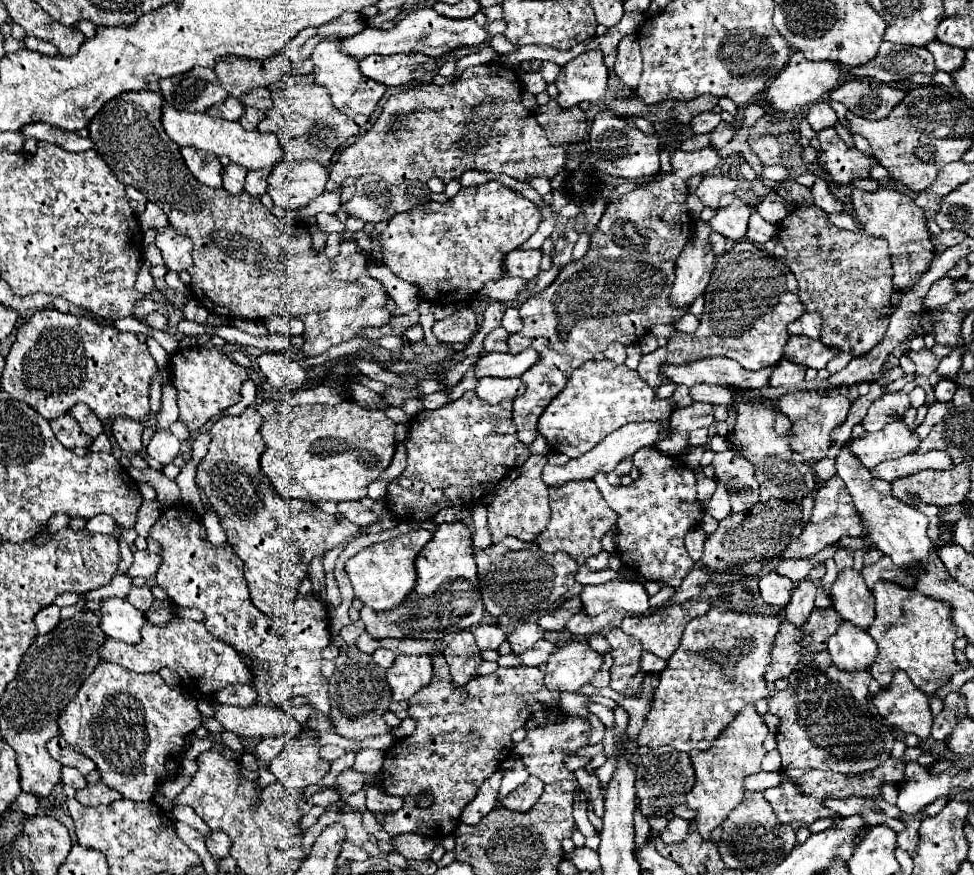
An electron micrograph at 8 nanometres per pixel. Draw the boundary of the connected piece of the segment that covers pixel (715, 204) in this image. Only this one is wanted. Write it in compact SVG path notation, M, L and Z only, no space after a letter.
M707 175L697 187L697 197L705 207L719 209L719 197L725 195L727 189L737 189L737 181L723 175Z

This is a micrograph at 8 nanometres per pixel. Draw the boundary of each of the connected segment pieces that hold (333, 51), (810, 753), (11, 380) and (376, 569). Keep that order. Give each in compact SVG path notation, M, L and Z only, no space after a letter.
M321 39L317 43L317 47L311 53L311 61L313 61L311 75L317 85L323 85L325 89L329 89L331 101L341 113L349 115L357 125L365 125L387 87L383 83L363 77L359 73L359 61L355 61L353 57L347 57L345 53L339 53L339 41L343 39Z
M827 651L821 653L807 653L799 659L793 673L789 675L789 687L785 691L775 693L769 697L769 711L779 717L777 729L777 749L783 757L781 771L787 777L801 777L809 769L821 771L837 771L837 773L867 773L875 767L883 765L889 759L895 735L893 727L879 723L875 715L869 711L869 693L867 687L871 683L871 673L843 673L835 669Z
M41 309L17 327L15 343L7 355L7 365L3 369L1 391L7 391L19 401L25 401L45 419L55 419L69 411L73 405L85 403L103 421L113 421L117 417L141 421L149 413L149 389L155 373L157 365L149 353L147 343L137 341L133 333L115 331L109 325L99 325L81 315L75 317L65 315L57 309Z
M417 529L417 531L409 531L405 535L399 535L395 539L389 539L385 543L371 545L371 547L359 551L357 555L353 555L347 561L345 571L351 579L355 597L361 599L367 607L371 607L375 611L397 609L403 601L407 601L407 597L413 593L413 589L417 585L415 557L425 547L425 543L431 541L431 537L433 537L431 531Z

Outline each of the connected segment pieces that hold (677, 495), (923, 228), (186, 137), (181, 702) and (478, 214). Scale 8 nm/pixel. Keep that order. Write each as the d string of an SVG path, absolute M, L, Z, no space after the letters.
M653 447L639 449L633 455L633 465L641 475L627 487L611 487L602 472L593 477L607 505L619 515L617 555L627 571L643 575L647 581L661 581L663 585L679 587L683 577L693 569L693 559L687 555L683 537L703 517L697 499L695 473L681 465L675 457L665 455Z
M879 187L875 193L867 193L855 189L851 193L853 211L861 223L861 227L873 235L881 237L889 243L893 271L927 271L935 259L935 247L931 243L931 233L927 227L927 219L923 209L915 205L911 197L905 197L889 187Z
M163 105L163 127L171 141L175 141L179 147L195 147L203 151L211 151L217 157L229 157L233 163L245 167L247 171L265 169L281 163L285 159L283 147L279 145L279 137L275 133L259 133L259 131L247 131L237 121L225 121L209 117L207 113L187 113L177 111L171 105Z
M101 663L81 685L75 699L59 715L63 739L79 753L91 757L101 771L103 783L117 789L125 799L149 801L153 789L167 777L177 775L183 757L185 737L201 725L197 701L181 689L171 689L159 673L131 673L115 663Z
M489 181L479 187L461 187L459 193L445 203L429 201L419 209L395 215L389 227L381 233L383 261L397 277L417 285L423 297L433 303L447 305L471 301L475 297L473 293L477 293L485 281L505 277L505 271L501 269L503 257L525 243L537 231L539 223L541 213L537 205L513 189L507 189L499 181Z

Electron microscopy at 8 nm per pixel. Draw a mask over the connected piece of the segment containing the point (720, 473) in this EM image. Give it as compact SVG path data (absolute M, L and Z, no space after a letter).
M727 449L715 453L711 467L715 469L715 481L723 483L729 491L733 513L743 513L751 505L759 503L759 483L755 479L755 469L745 457L733 449Z

